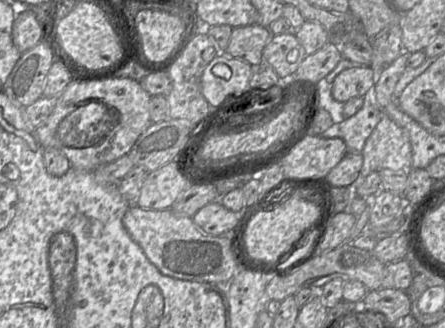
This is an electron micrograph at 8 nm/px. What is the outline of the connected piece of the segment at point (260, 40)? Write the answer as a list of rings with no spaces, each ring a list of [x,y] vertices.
[[[260,24],[234,27],[225,53],[250,65],[263,61],[263,50],[271,38],[269,28]]]

